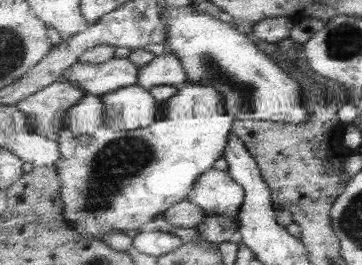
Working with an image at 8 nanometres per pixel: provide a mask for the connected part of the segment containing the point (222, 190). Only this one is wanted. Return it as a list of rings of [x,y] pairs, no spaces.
[[[210,169],[198,179],[189,199],[204,208],[208,216],[224,215],[238,221],[241,206],[245,201],[245,190],[230,176],[228,170]]]

